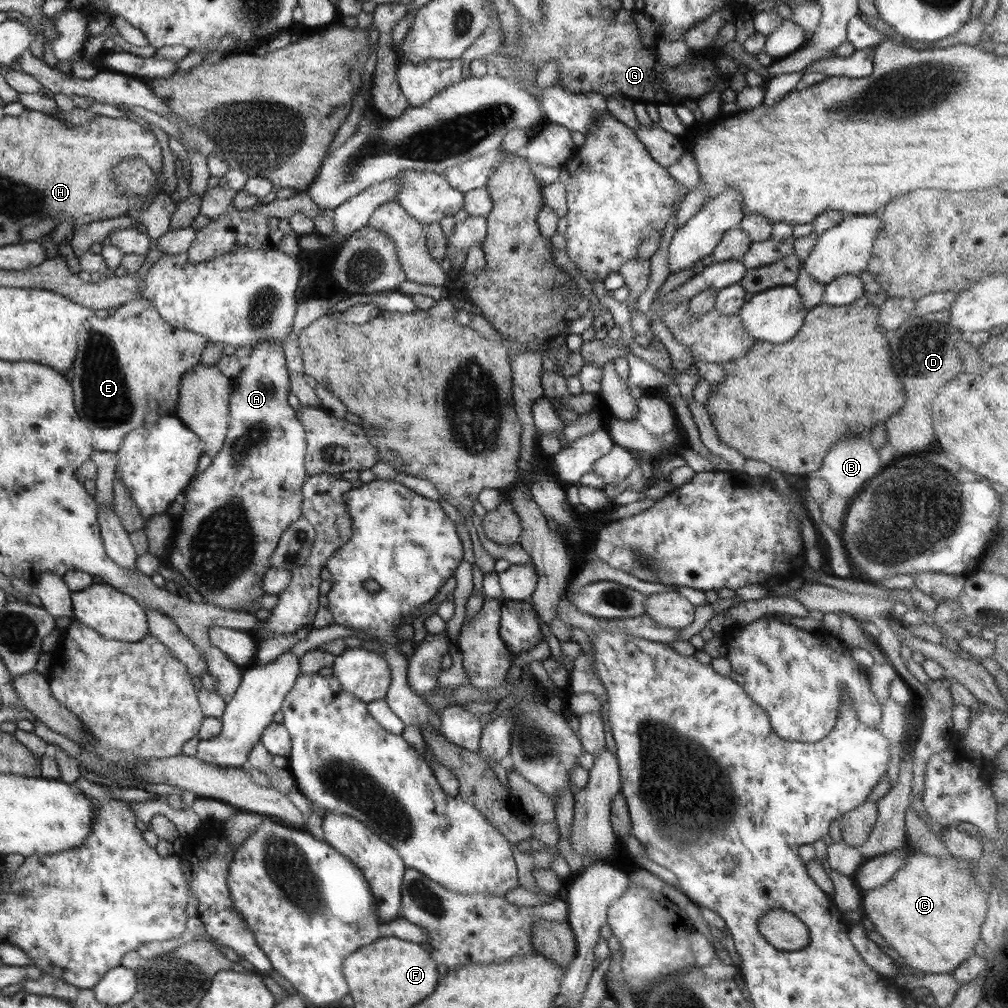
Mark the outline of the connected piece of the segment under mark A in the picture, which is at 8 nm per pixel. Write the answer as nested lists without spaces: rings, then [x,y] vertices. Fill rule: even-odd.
[[[274,340],[268,342],[260,342],[258,346],[254,346],[252,354],[245,359],[242,371],[234,378],[234,388],[229,399],[229,431],[225,438],[224,444],[220,452],[212,459],[212,464],[208,470],[204,470],[203,474],[193,476],[192,482],[185,488],[183,494],[186,503],[183,505],[183,512],[180,516],[174,518],[174,527],[171,542],[169,543],[168,555],[166,558],[173,566],[173,570],[180,572],[187,580],[190,586],[193,586],[205,601],[213,606],[224,610],[244,611],[242,607],[248,607],[250,603],[254,603],[256,599],[265,596],[262,588],[263,574],[273,566],[272,553],[278,546],[281,534],[291,525],[302,517],[303,494],[302,487],[306,480],[307,472],[305,470],[306,456],[306,431],[303,424],[298,420],[297,412],[288,405],[288,394],[290,389],[290,377],[288,369],[286,369],[286,360],[284,356],[283,346]]]

